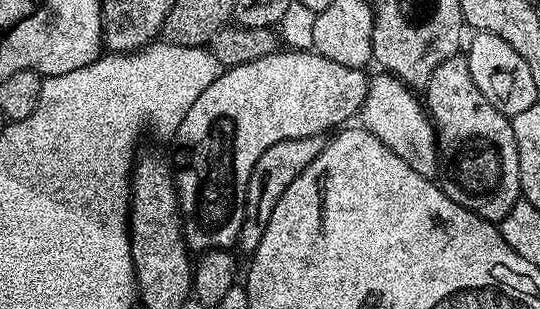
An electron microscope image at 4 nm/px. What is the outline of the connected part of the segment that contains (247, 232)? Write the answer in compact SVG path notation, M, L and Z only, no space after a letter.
M301 135L294 140L284 140L271 146L271 150L263 150L263 154L259 158L259 162L255 162L255 166L251 170L251 178L247 182L243 226L239 226L237 235L236 247L238 249L242 248L245 254L255 251L259 246L259 241L263 238L263 233L267 231L267 222L271 222L271 214L275 210L279 198L283 198L287 186L291 186L291 182L295 182L295 178L299 178L299 174L303 174L303 170L307 170L307 166L311 166L311 162L325 149L325 145L326 141L321 136Z

